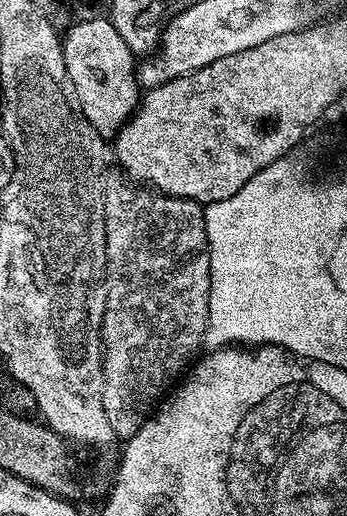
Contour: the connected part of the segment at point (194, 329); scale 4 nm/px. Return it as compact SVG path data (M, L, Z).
M126 181L121 182L115 182L109 190L107 207L109 228L106 232L106 308L102 318L102 384L104 413L108 417L108 422L112 424L112 433L119 440L125 441L132 438L146 424L148 416L157 408L163 396L179 382L180 376L191 366L192 360L199 354L198 346L200 348L203 346L210 296L210 246L206 244L203 204L192 199L181 199L175 195L164 195L161 191L147 189L142 185L134 186Z

